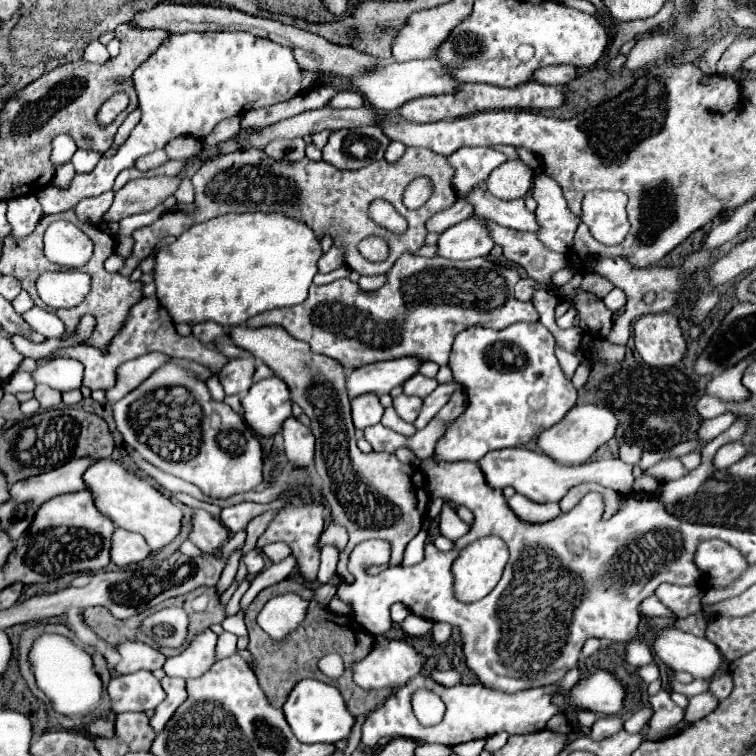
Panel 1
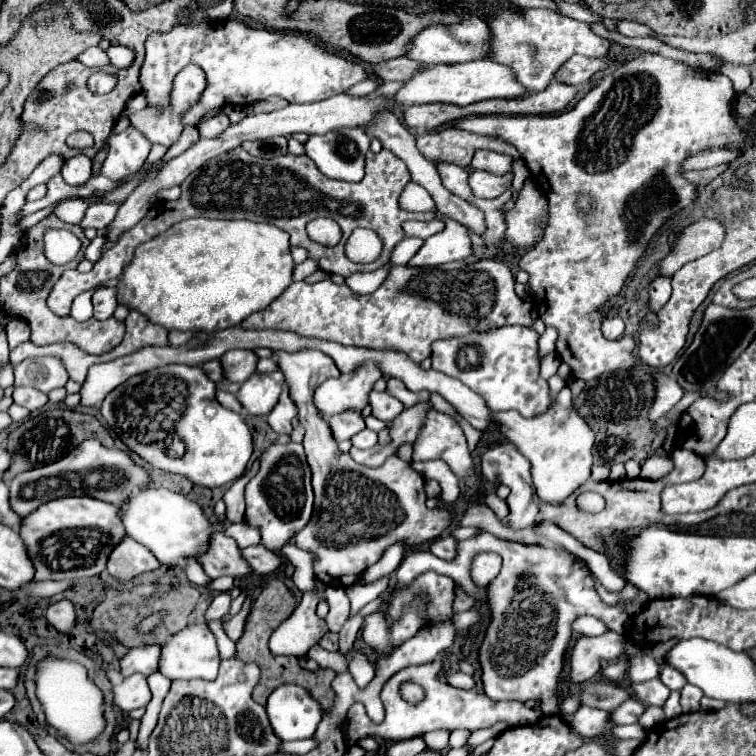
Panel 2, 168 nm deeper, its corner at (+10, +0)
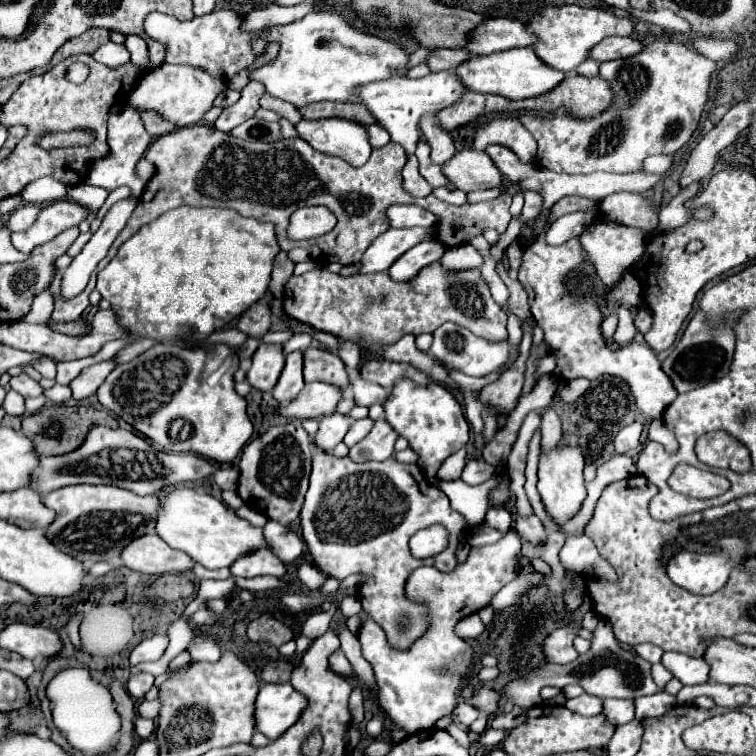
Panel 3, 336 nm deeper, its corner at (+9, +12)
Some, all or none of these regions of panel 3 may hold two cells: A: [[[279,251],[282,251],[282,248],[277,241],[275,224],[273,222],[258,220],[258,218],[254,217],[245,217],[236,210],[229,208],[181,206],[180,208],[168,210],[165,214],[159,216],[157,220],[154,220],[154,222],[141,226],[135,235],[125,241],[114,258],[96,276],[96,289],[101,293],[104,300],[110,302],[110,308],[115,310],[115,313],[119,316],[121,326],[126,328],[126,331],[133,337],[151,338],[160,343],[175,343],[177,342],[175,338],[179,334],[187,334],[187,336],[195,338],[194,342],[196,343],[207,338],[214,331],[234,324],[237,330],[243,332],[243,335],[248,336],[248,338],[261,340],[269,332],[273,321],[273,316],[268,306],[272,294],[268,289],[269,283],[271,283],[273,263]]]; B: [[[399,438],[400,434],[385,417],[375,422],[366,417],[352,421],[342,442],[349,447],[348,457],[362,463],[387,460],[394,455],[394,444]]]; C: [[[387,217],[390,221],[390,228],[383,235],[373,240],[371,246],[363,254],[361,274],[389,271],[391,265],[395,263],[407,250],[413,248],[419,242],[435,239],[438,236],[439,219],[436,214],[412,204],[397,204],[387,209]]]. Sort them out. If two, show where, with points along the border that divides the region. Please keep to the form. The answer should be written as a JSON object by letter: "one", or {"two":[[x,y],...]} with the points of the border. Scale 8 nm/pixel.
{"A":{"two":[[268,291],[250,307],[234,324]]},"B":{"two":[[374,422],[370,430],[359,441],[349,447]]},"C":{"two":[[436,226],[413,226],[390,227]]}}

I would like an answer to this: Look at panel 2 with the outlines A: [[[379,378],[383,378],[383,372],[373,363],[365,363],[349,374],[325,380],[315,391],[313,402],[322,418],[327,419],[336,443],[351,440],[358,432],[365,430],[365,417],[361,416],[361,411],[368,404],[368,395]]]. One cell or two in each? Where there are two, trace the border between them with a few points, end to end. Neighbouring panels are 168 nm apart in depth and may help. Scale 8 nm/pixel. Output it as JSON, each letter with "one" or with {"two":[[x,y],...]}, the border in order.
{"A":{"two":[[360,411],[358,409],[346,409],[331,415],[327,419]]}}

